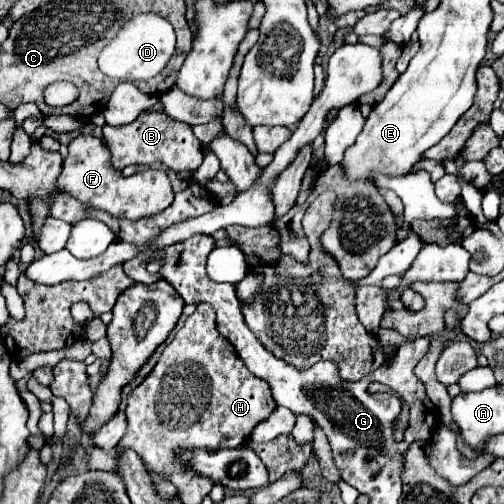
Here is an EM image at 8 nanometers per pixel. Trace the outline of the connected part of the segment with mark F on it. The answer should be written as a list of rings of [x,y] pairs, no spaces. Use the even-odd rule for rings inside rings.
[[[80,134],[76,136],[70,146],[70,154],[64,158],[62,172],[56,178],[56,186],[60,192],[78,198],[90,208],[104,210],[116,218],[128,218],[132,222],[144,218],[144,216],[154,216],[162,212],[164,208],[170,206],[174,192],[170,186],[170,180],[164,172],[160,170],[144,170],[140,174],[134,174],[130,178],[122,178],[118,170],[114,170],[110,162],[110,150],[100,138],[94,138],[90,134]]]

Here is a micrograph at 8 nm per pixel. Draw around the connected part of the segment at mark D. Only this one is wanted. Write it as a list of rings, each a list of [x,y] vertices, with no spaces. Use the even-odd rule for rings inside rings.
[[[142,12],[142,14],[132,16],[128,26],[124,26],[120,34],[100,52],[98,66],[106,76],[118,78],[124,82],[150,80],[166,68],[175,48],[176,34],[171,23],[158,14]]]

